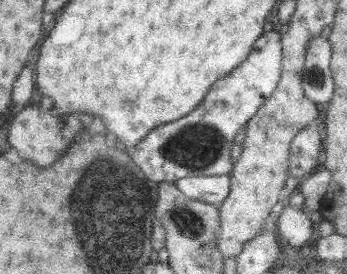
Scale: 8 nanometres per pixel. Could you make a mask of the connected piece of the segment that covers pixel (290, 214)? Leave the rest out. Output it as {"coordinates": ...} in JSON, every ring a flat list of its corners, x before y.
{"coordinates":[[286,205,279,216,277,227,279,234,283,237,283,243,289,244,289,249,304,246,313,237,314,225,307,214]]}

